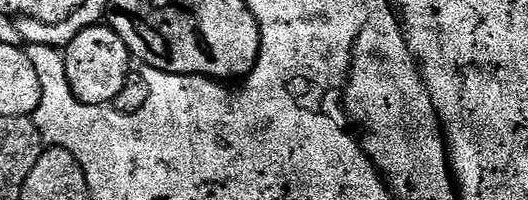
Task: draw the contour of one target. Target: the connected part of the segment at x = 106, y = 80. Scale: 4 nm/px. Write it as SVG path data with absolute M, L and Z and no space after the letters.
M107 25L86 28L62 51L62 58L66 67L63 78L77 98L91 106L115 104L130 74L130 52L116 31Z

